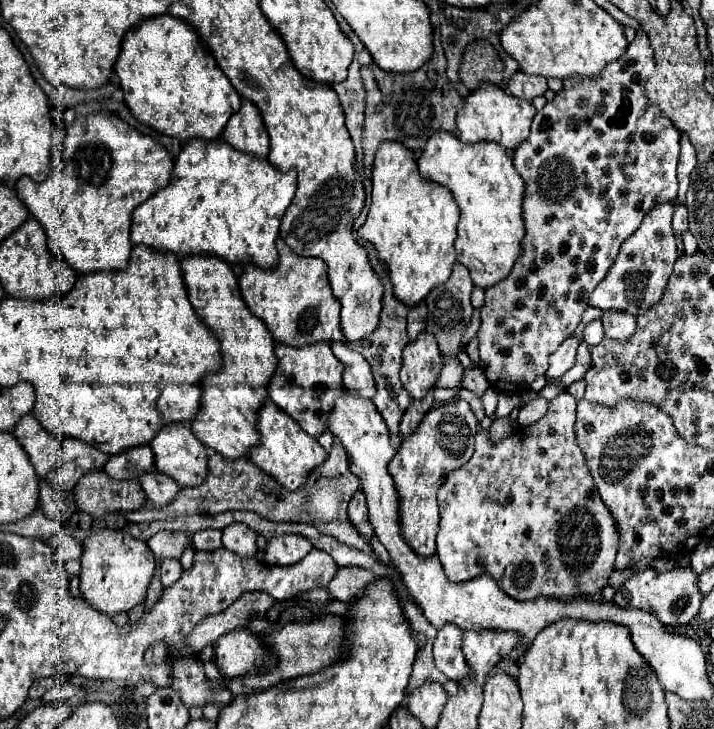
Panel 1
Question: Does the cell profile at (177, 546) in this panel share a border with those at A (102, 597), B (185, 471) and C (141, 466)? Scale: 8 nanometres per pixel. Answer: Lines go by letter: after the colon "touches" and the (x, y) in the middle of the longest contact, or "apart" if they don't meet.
A: touches (151, 551)
B: apart
C: apart

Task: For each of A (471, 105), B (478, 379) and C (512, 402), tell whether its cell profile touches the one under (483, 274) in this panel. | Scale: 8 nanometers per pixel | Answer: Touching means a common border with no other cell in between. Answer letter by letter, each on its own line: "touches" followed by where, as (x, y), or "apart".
A: touches (483, 141)
B: apart
C: apart

